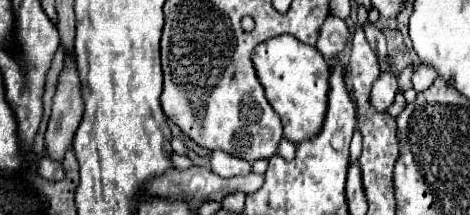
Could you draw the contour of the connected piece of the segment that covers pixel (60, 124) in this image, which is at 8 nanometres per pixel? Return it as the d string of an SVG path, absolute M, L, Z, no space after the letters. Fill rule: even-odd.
M71 57L65 59L63 71L59 73L57 93L53 97L53 113L45 133L45 145L51 159L63 161L63 155L71 145L73 135L81 123L81 115L83 115L81 81L75 57Z

